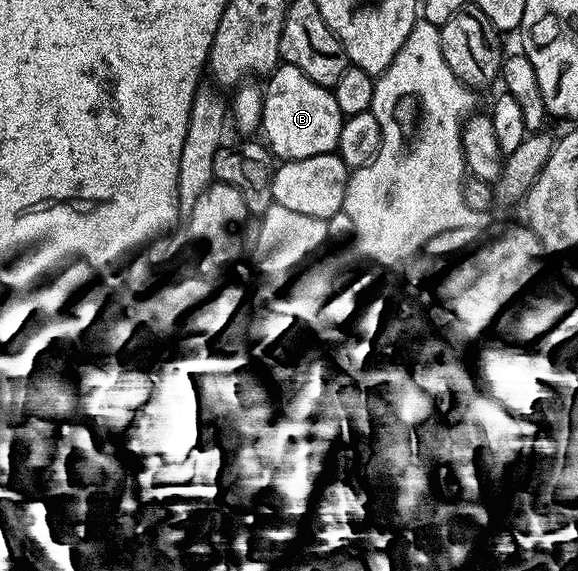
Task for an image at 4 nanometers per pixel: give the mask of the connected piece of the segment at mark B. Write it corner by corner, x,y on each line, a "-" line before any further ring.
287,64
277,65
266,81
260,130
269,151
275,157
277,154
280,162
331,154
339,147
346,115
338,108
338,100
334,100
329,87
310,80
310,76

